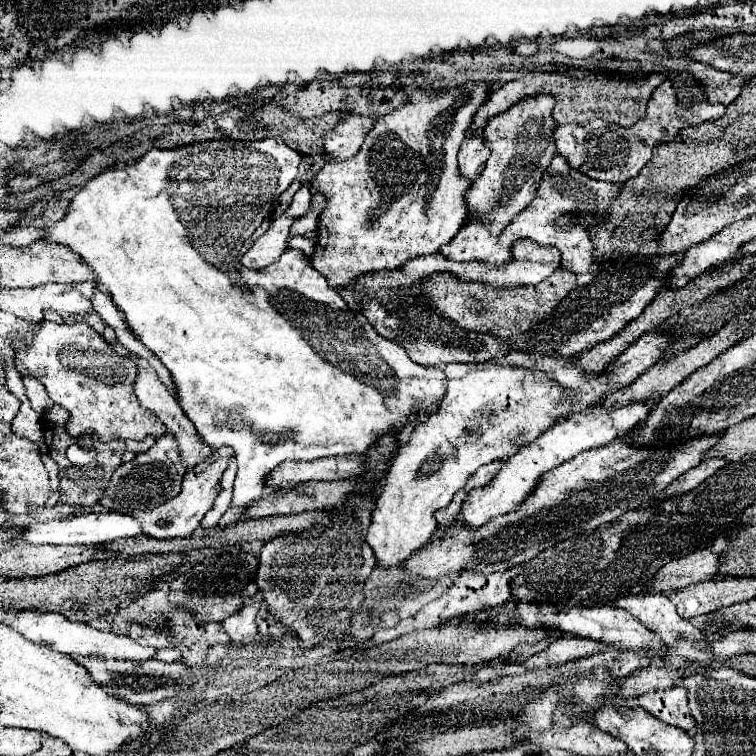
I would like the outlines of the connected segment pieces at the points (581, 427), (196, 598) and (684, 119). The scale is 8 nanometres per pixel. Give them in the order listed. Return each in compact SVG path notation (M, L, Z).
M632 404L632 406L622 406L616 410L610 410L608 406L592 406L582 412L572 414L562 424L548 428L532 444L522 446L514 456L510 456L488 486L472 490L468 494L468 498L464 500L464 506L462 506L462 512L458 514L458 518L462 522L466 522L468 526L478 528L498 514L516 510L516 506L520 506L524 502L524 498L534 490L534 486L538 484L538 480L544 472L560 466L566 460L572 460L576 454L584 452L584 450L610 444L612 440L618 438L620 432L622 432L622 436L628 434L640 420L644 420L648 416L650 410L652 410L652 406L648 406L648 404Z
M242 546L222 548L214 556L204 562L192 566L188 572L182 572L170 582L170 602L174 606L184 606L198 620L218 622L232 614L236 614L246 598L256 594L256 572L258 572L258 556L254 552L246 552Z
M662 82L646 108L644 118L636 122L630 128L620 128L620 126L608 126L602 120L592 120L588 124L564 124L554 130L556 138L556 148L558 152L568 160L568 164L578 170L580 174L586 174L594 180L604 180L604 182L614 182L614 184L624 184L626 180L634 178L648 162L652 148L658 146L660 142L670 142L682 128L688 126L698 126L712 122L724 114L722 104L710 104L708 100L702 100L694 104L690 110L686 106L680 106L676 100L680 82Z

